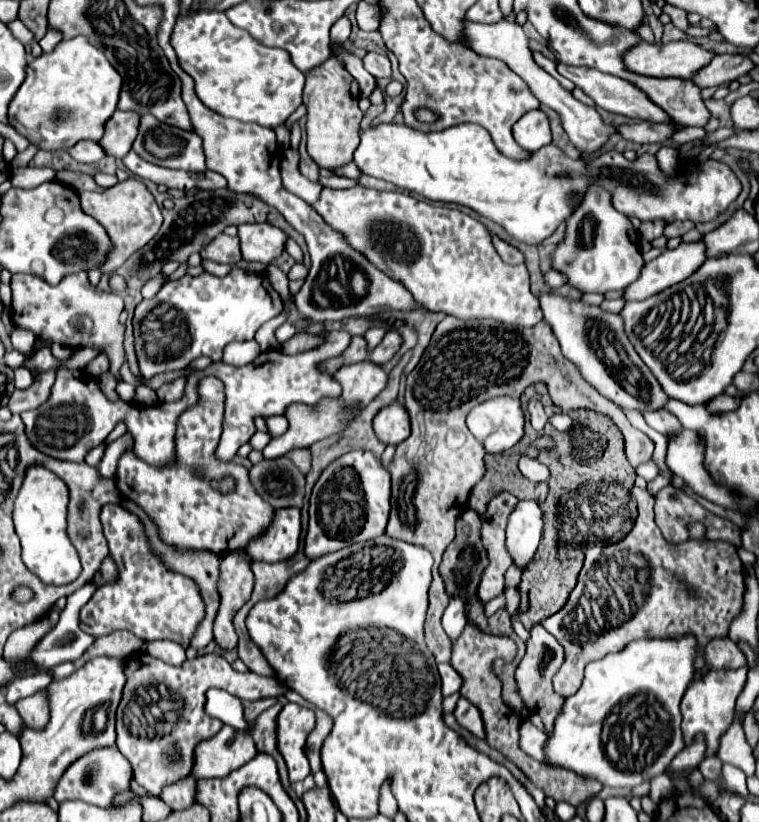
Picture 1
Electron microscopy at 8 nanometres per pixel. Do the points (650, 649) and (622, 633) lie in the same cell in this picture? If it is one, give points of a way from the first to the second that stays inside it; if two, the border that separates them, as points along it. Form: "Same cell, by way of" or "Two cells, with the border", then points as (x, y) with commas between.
Two cells, with the border (594, 661), (604, 658), (607, 654), (620, 652), (625, 649), (625, 646), (637, 640), (680, 640), (688, 636)

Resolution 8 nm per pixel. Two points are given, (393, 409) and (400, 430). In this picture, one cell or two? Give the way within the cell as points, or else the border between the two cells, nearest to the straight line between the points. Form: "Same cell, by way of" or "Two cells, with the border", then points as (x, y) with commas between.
Same cell, by way of (396, 420)

